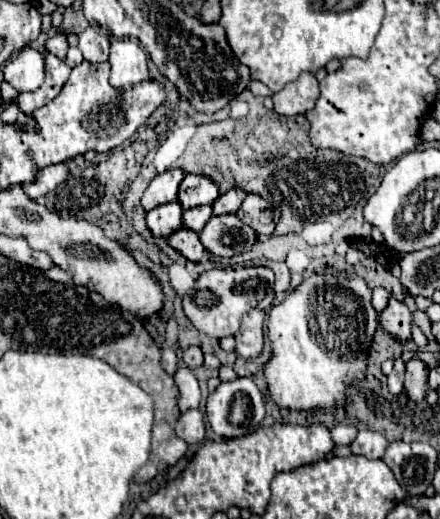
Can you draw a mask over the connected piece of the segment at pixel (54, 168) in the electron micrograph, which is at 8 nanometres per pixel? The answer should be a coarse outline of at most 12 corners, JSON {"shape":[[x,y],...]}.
{"shape":[[68,166],[38,170],[36,180],[22,184],[28,198],[52,192],[66,178]]}

